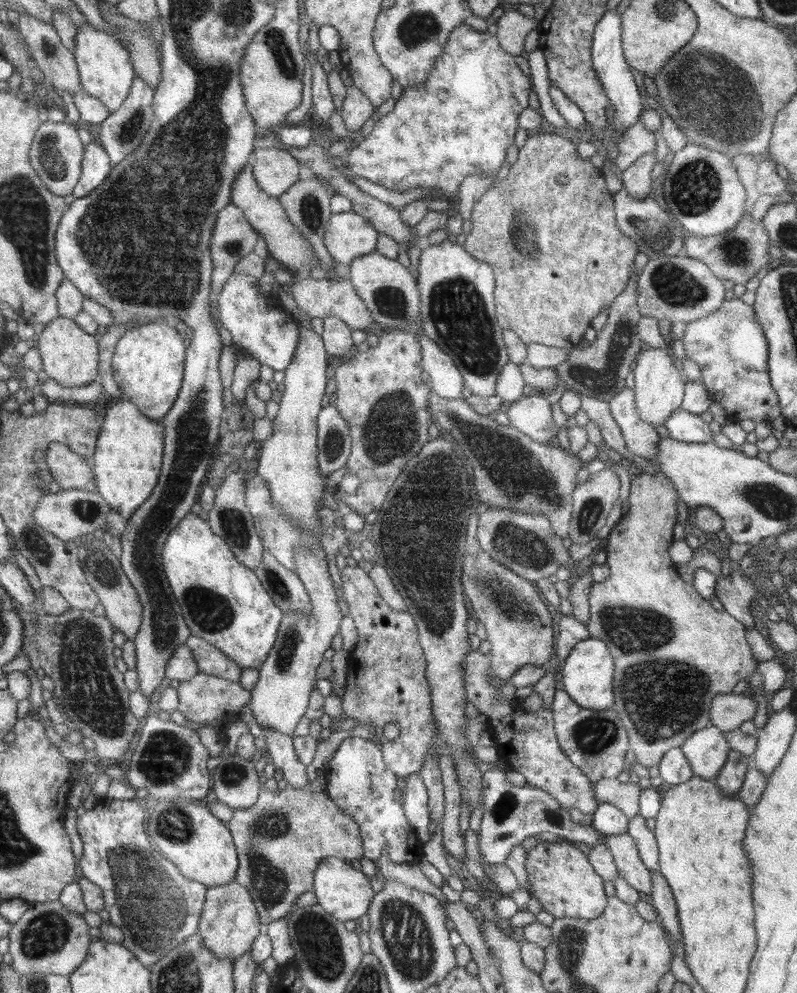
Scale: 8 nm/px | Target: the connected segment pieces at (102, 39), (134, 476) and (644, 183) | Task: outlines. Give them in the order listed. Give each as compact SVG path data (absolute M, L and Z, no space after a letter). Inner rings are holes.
M53 12L51 26L58 34L62 44L74 54L81 90L103 102L109 110L109 114L118 110L130 93L135 78L134 68L127 50L116 42L116 38L112 38L106 32L96 30L92 25L84 25L84 28L77 32L70 16L66 16L66 14Z
M126 399L113 402L101 423L93 453L96 488L112 511L125 519L133 517L134 512L147 502L158 483L163 461L162 432L164 425L149 419Z
M654 151L637 158L632 166L622 172L618 172L622 179L624 190L632 198L642 200L644 197L653 195L651 183L653 182L652 168L654 168L655 162L656 152Z

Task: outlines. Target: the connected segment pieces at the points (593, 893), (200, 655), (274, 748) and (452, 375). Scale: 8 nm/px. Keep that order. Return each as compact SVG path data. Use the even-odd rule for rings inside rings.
M538 840L538 844L527 852L525 869L530 883L529 894L537 898L542 904L542 910L549 912L555 919L572 917L592 920L604 912L607 899L602 877L593 869L589 858L580 851L579 845L565 841L560 843Z
M190 634L185 643L193 652L198 668L204 674L236 682L241 675L241 666L231 661L221 650L206 640Z
M267 728L263 736L266 740L264 754L272 758L276 770L280 770L283 779L292 788L304 788L311 779L311 768L300 762L293 747L292 735L282 734Z
M423 328L417 337L421 346L422 366L424 372L428 373L431 380L431 390L442 398L461 398L464 390L464 379L461 370L454 366L453 360L430 338L423 333Z

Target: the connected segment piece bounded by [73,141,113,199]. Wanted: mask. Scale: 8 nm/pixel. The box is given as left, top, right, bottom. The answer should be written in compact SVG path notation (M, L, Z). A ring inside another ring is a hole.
M95 141L88 144L84 148L81 175L73 189L75 198L84 198L84 196L90 194L94 188L97 188L106 180L112 169L113 166L110 166L106 150Z

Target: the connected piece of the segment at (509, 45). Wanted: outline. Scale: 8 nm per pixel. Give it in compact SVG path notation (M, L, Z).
M506 11L497 20L496 38L500 47L513 57L524 54L524 43L530 32L539 29L539 22L523 16L518 11Z

